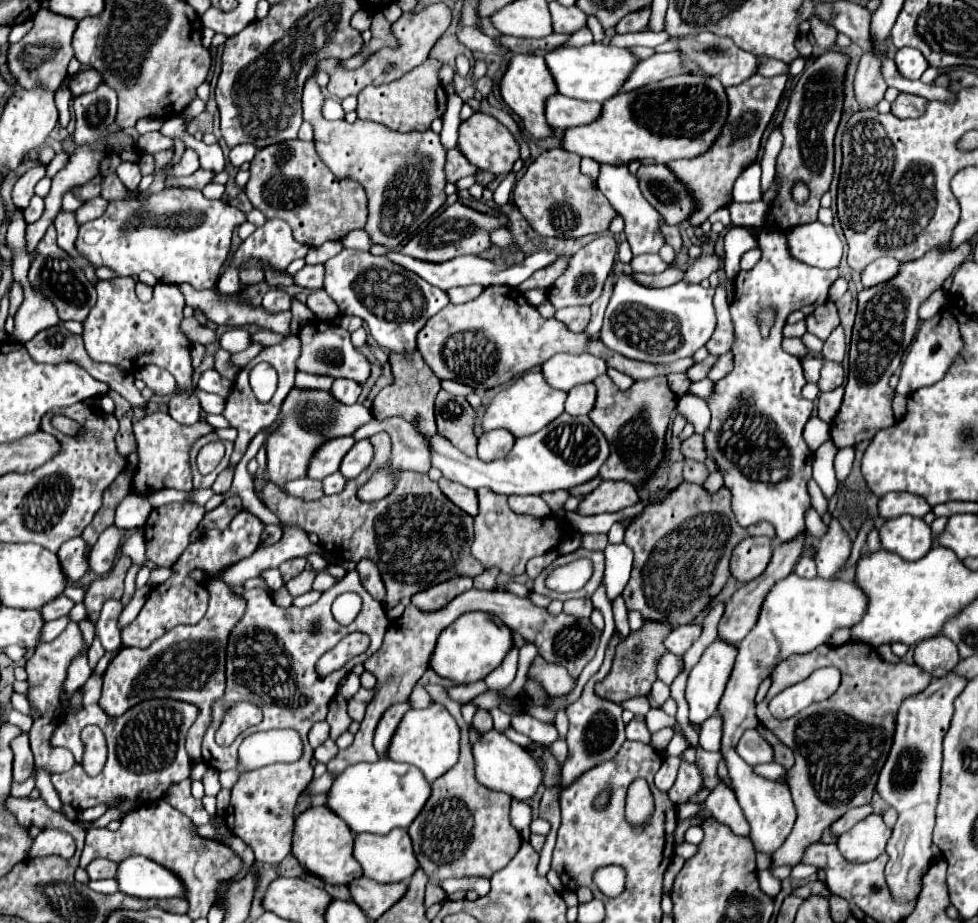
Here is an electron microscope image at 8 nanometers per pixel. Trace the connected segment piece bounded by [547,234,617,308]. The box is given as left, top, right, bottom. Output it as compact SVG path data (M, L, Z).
M603 234L603 236L595 238L593 242L589 242L585 248L581 248L577 254L571 256L571 260L567 264L567 270L549 286L547 300L555 308L591 306L603 292L605 280L607 280L607 276L613 268L613 262L615 262L615 254L617 254L617 242L609 234Z

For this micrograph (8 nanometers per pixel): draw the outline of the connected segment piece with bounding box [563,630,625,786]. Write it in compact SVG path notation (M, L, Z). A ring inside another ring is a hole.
M615 630L611 640L609 640L609 646L605 650L605 660L603 660L601 668L583 686L581 698L567 706L567 716L569 716L569 732L567 732L569 756L567 756L565 766L563 766L563 786L569 786L575 778L579 778L583 772L587 772L589 768L597 766L599 762L611 760L617 754L617 750L621 748L621 744L625 742L625 724L621 720L623 708L619 704L603 700L603 698L599 698L595 694L595 684L601 682L611 670L611 662L613 662L615 648L617 648L619 642L621 642L621 636L619 636L619 630Z

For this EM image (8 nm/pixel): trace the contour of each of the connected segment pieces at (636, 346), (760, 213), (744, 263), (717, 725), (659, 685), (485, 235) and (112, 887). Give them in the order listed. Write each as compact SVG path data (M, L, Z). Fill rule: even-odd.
M621 274L615 280L613 296L605 310L601 342L625 358L651 364L669 364L693 356L705 346L715 330L713 294L713 288L691 282L677 282L667 288L647 288L635 282L631 274Z
M731 202L729 206L731 212L731 222L735 226L745 226L745 228L761 228L765 218L767 218L767 204L765 202L751 202L751 204L739 204Z
M753 248L753 250L747 250L743 256L741 256L741 270L751 270L761 258L761 252L759 248Z
M713 716L711 720L701 724L699 732L699 746L711 752L719 752L719 742L723 736L723 720L719 716Z
M655 680L653 682L653 688L651 688L651 694L647 698L649 698L649 704L653 708L659 708L669 698L669 686L663 684L661 680Z
M455 202L453 206L443 210L443 214L431 218L429 224L417 236L413 236L403 246L401 252L411 258L427 260L427 262L445 262L445 260L451 260L451 258L463 256L463 254L481 254L491 244L489 232L493 228L503 228L503 226L505 226L503 216L487 216L487 214L481 214L481 212L475 212L467 206L463 206L461 202Z
M114 878L106 880L90 880L88 887L96 892L113 894L119 891L117 882Z

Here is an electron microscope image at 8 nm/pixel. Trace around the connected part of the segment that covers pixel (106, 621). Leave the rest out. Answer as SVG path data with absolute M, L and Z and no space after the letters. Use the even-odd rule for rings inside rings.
M107 600L103 604L101 616L95 624L95 632L101 638L101 644L105 652L115 652L121 646L121 630L119 630L119 614L123 610L123 604L119 600Z

